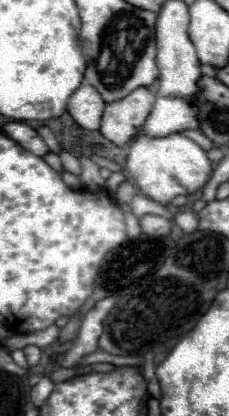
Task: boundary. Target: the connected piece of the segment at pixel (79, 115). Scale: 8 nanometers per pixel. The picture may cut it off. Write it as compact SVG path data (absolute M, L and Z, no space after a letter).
M84 81L74 91L74 95L70 97L68 113L72 115L72 119L80 127L84 127L84 129L100 129L104 107L106 107L106 103L100 97L100 93L90 83Z

